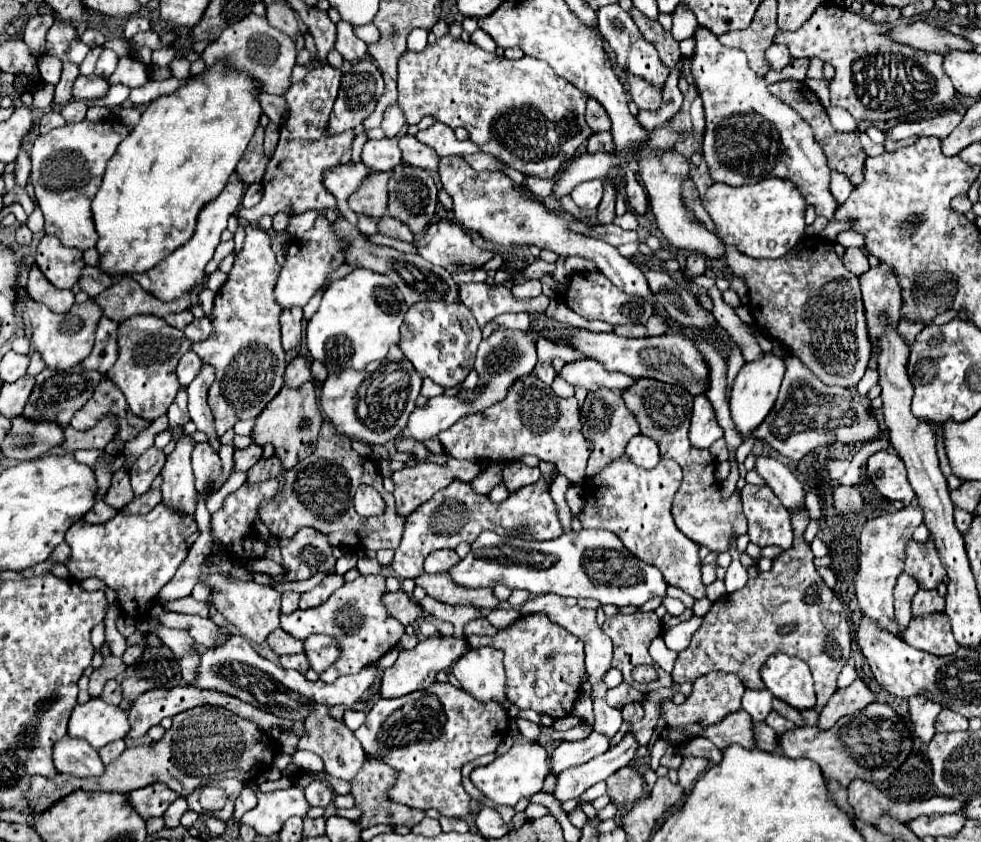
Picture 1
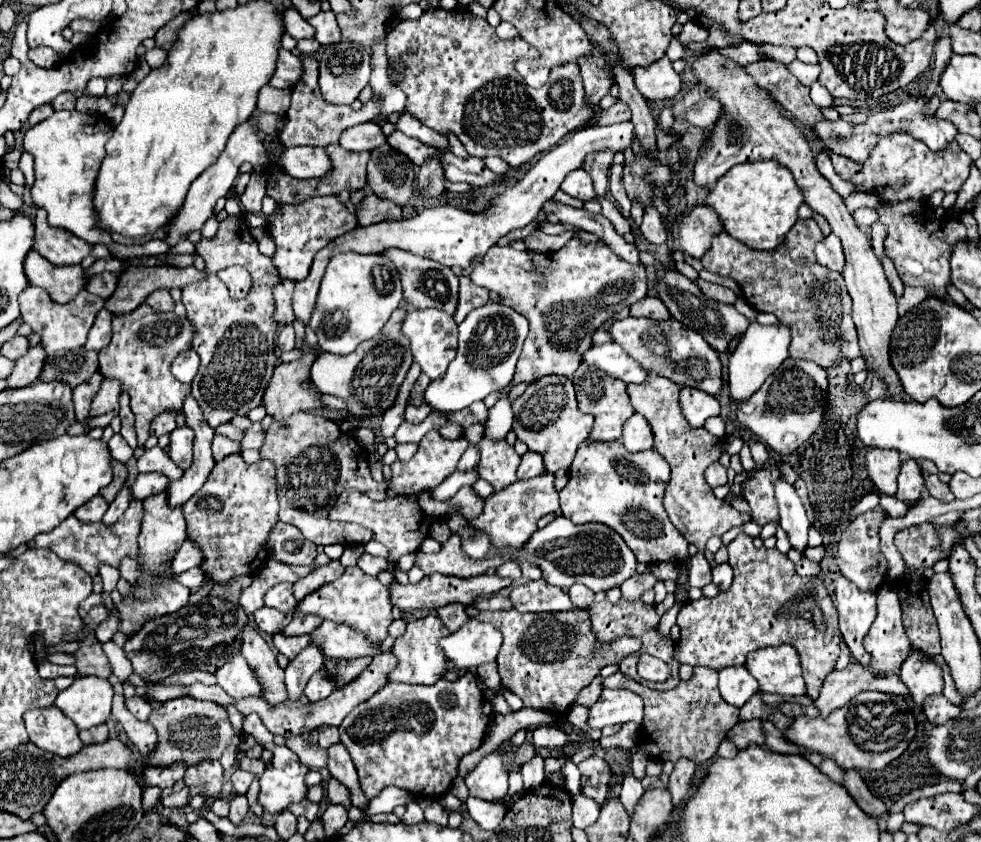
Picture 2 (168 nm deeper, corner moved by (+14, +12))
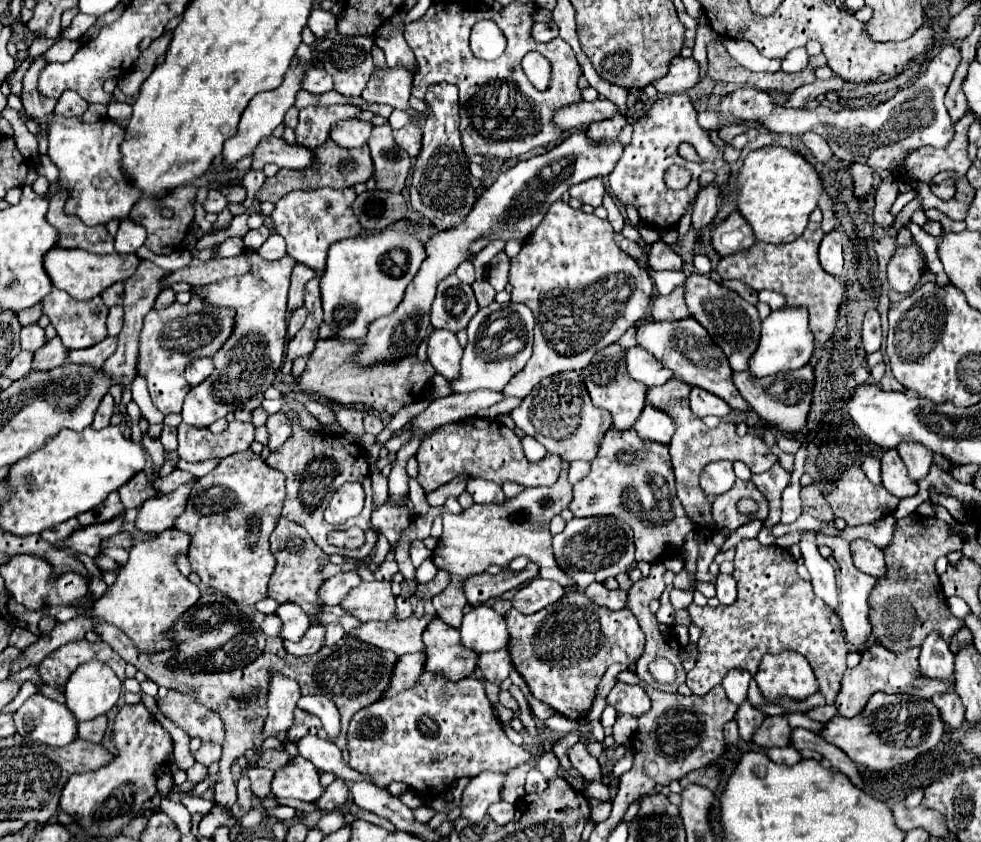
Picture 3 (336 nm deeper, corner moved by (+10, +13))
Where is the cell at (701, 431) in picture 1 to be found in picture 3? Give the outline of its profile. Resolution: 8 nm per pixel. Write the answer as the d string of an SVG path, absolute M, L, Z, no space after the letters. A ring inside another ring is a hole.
M696 386L690 392L690 408L700 418L702 416L708 416L708 414L714 414L718 418L724 418L732 410L722 398L718 398L716 394L712 394L712 392L704 390L704 388L696 388Z

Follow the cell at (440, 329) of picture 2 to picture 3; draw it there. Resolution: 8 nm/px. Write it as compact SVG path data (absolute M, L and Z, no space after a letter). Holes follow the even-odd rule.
M432 330L428 340L428 360L442 374L446 380L460 378L460 358L462 346L458 344L456 336L448 330Z

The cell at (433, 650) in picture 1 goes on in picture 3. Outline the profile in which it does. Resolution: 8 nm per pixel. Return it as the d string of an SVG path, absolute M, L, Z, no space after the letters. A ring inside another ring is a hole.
M438 616L424 630L424 652L428 656L426 670L442 674L456 682L474 674L478 666L478 652L472 652L460 644L460 632L444 624Z

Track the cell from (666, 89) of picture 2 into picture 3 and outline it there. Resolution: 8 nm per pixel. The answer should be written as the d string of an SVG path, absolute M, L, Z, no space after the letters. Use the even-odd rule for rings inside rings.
M674 58L670 64L670 72L652 82L652 86L660 92L660 94L682 94L688 88L696 86L700 82L700 66L694 58Z

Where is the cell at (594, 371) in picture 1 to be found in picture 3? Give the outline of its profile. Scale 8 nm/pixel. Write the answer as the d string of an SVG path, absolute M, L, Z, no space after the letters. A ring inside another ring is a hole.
M640 346L628 350L626 364L628 364L630 376L634 380L638 380L638 382L644 382L646 386L660 386L666 380L674 378L674 372L672 370L664 368L650 352L646 352Z

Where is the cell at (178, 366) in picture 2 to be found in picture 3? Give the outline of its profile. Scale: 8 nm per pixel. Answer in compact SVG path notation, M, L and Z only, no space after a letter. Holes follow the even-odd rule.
M212 358L192 360L192 364L188 364L188 368L186 368L186 380L188 380L190 386L198 386L198 384L204 382L212 372L214 372Z

